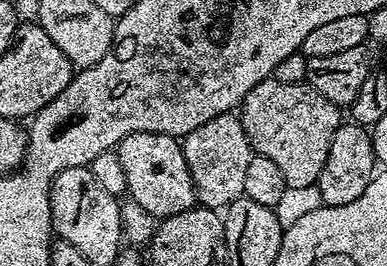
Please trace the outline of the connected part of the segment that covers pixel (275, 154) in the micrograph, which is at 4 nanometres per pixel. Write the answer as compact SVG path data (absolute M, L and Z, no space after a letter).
M272 77L262 79L249 89L237 114L252 152L274 161L287 178L288 187L297 189L300 185L318 184L329 145L333 145L333 133L337 133L341 122L340 108L333 101L321 97L321 93L306 81L285 85Z

